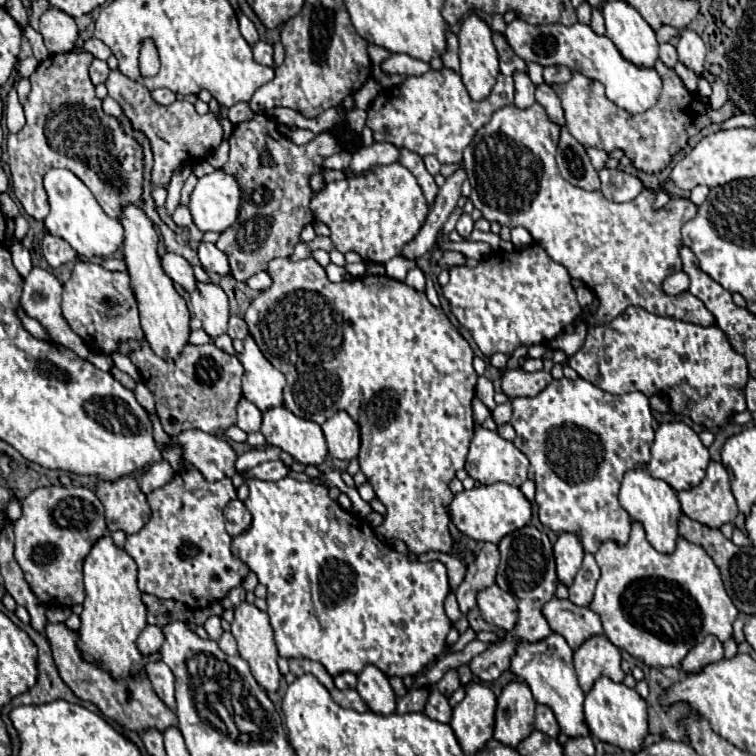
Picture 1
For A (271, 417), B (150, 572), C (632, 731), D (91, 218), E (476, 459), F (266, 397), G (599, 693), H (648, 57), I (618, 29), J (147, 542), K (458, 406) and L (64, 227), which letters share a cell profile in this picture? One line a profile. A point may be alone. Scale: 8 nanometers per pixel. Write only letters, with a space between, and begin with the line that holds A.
A
B J
C G
D L
E
F
H I
K

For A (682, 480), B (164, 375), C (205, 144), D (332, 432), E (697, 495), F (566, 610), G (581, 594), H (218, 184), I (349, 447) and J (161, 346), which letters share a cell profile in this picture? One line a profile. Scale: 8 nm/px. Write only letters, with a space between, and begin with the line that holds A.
A
B
C
D I
E
F
G
H
J

